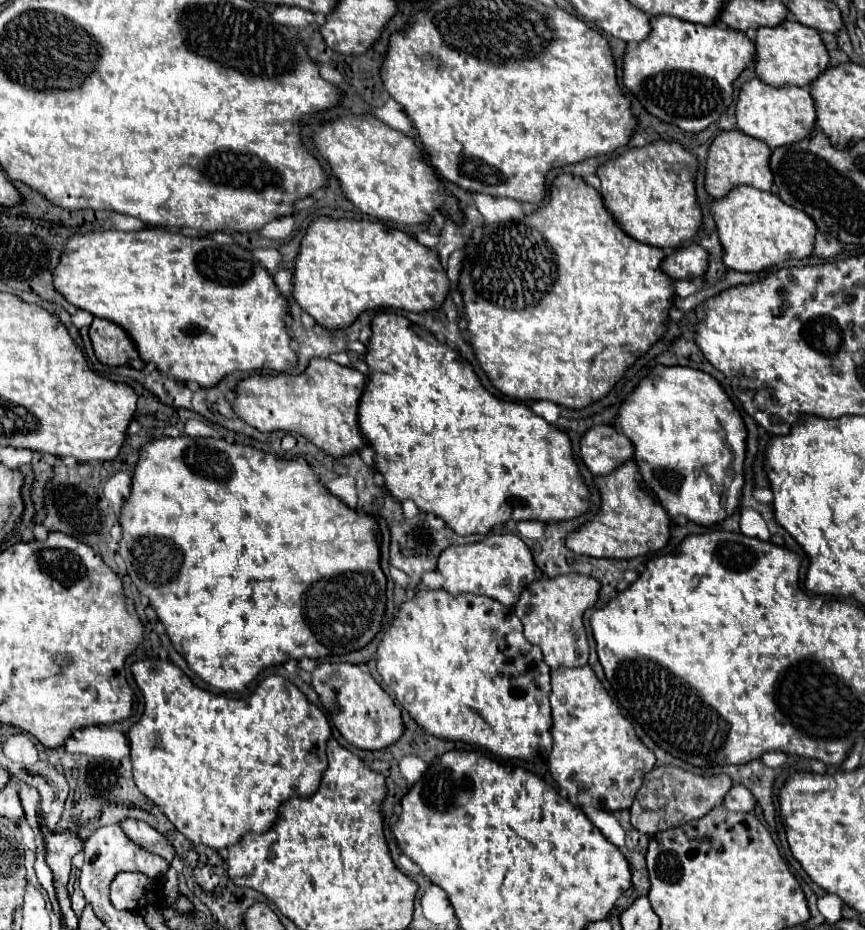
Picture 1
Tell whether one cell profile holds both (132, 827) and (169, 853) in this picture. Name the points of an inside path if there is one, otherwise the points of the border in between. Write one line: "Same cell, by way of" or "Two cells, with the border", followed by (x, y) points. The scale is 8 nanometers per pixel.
Same cell, by way of (139, 834), (162, 841)

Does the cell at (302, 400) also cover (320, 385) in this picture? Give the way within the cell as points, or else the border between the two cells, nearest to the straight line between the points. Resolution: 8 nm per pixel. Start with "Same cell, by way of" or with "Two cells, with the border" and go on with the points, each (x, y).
Same cell, by way of (314, 394)

